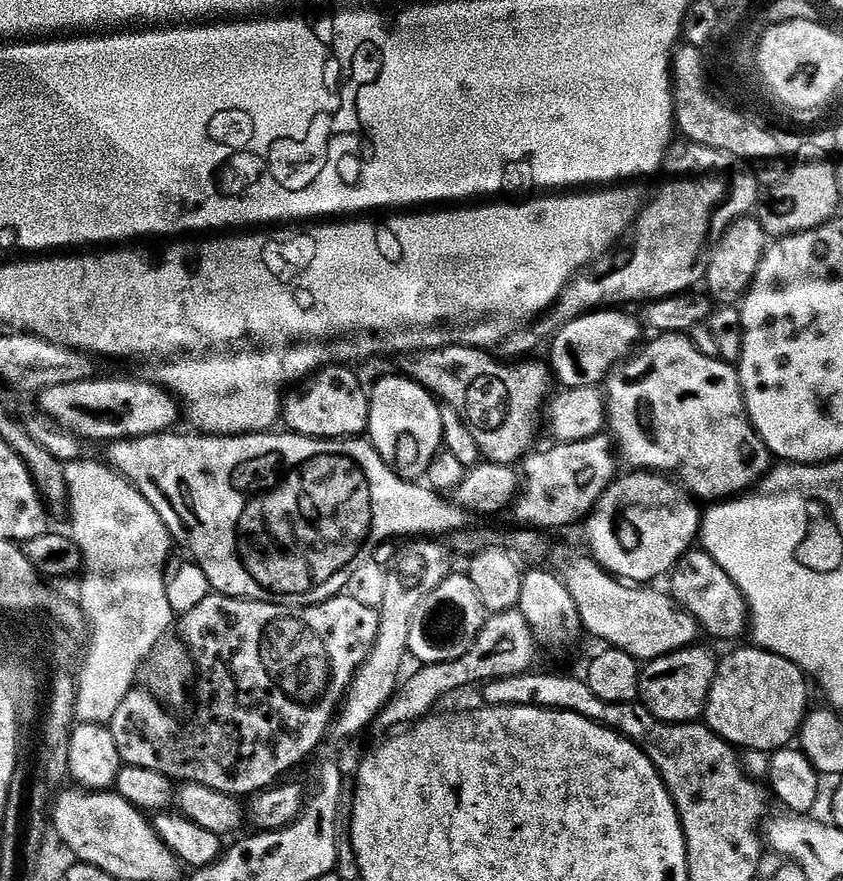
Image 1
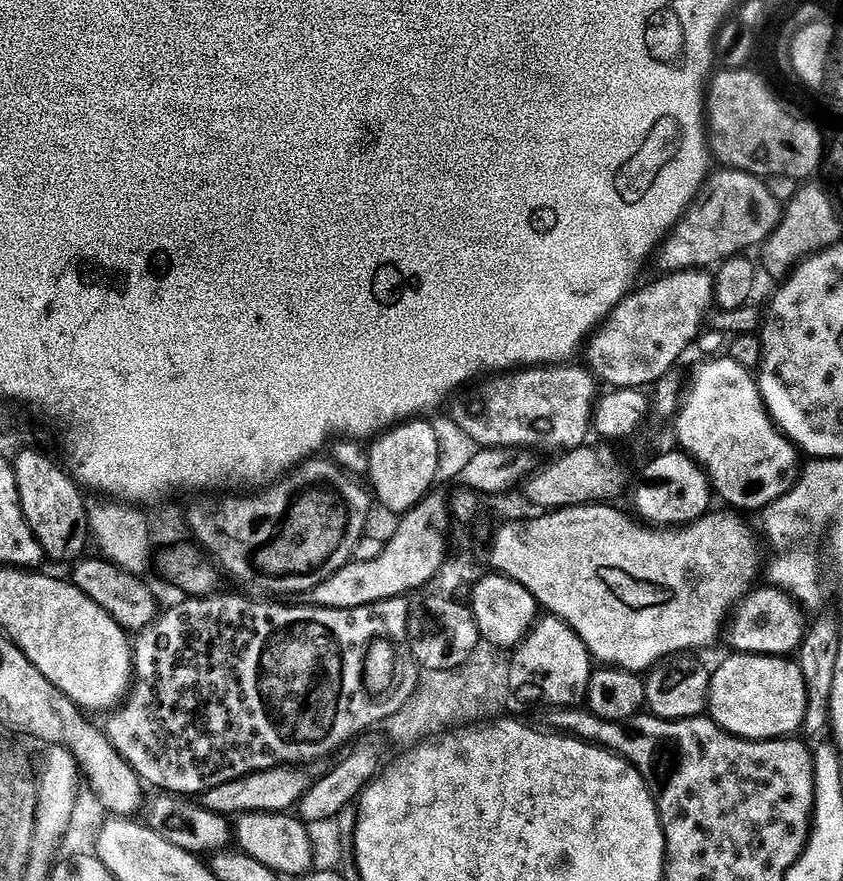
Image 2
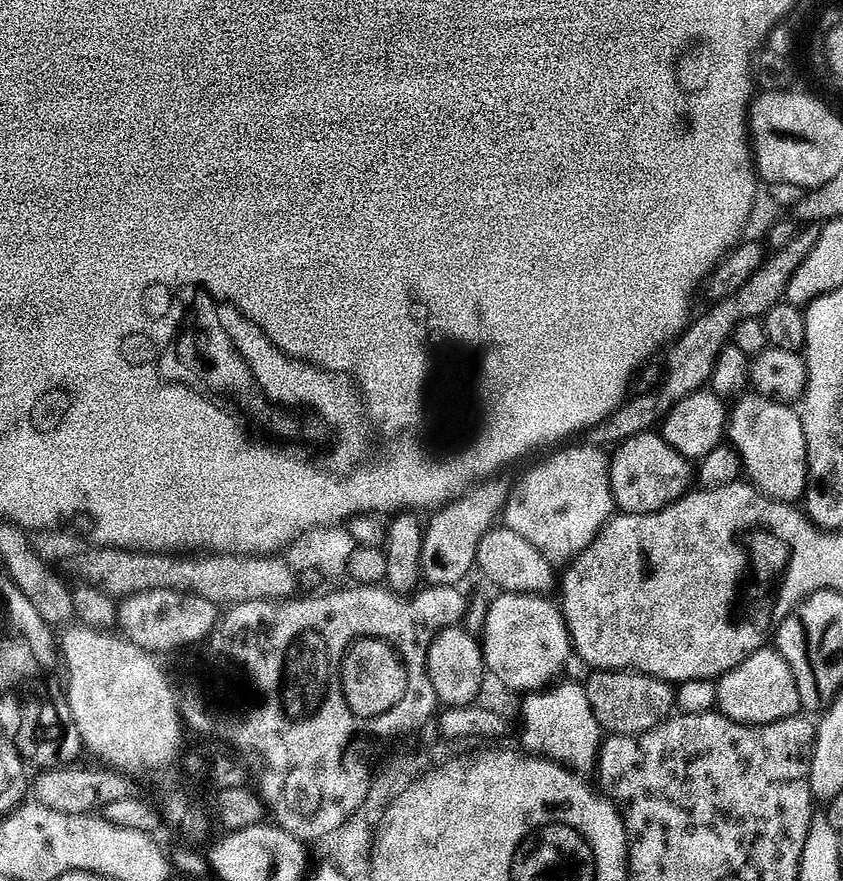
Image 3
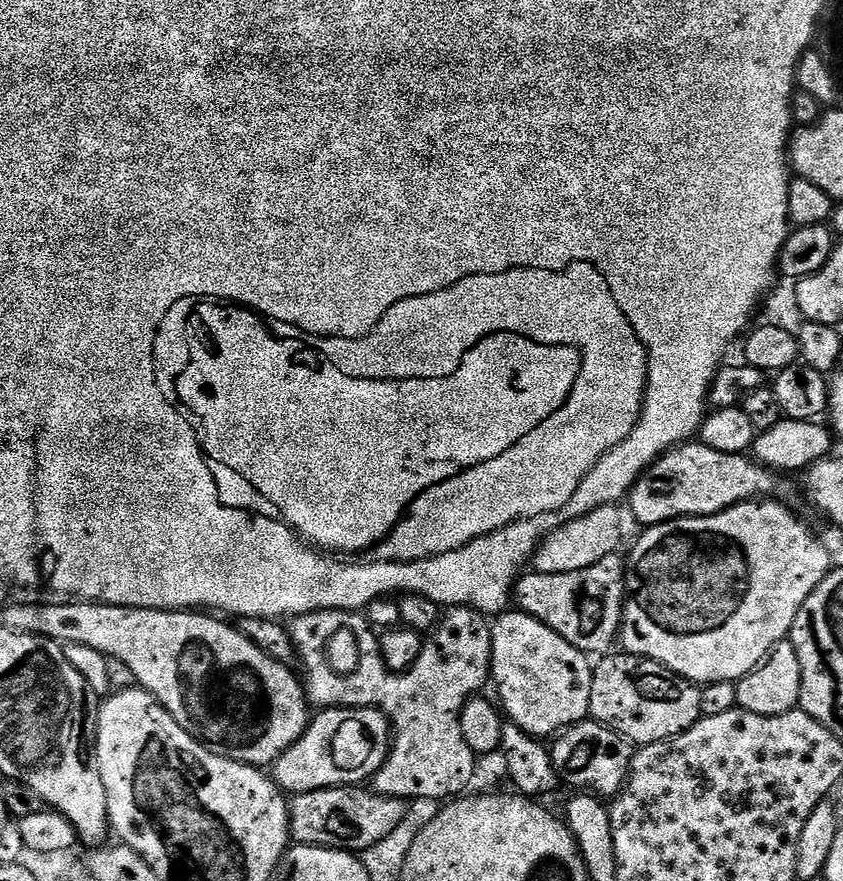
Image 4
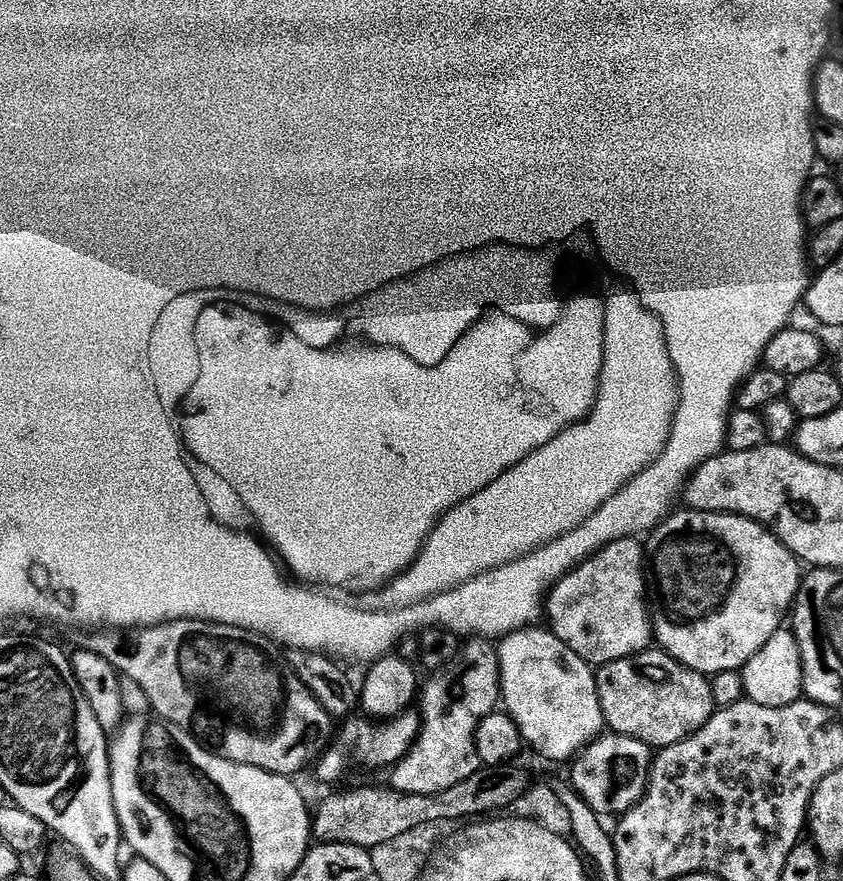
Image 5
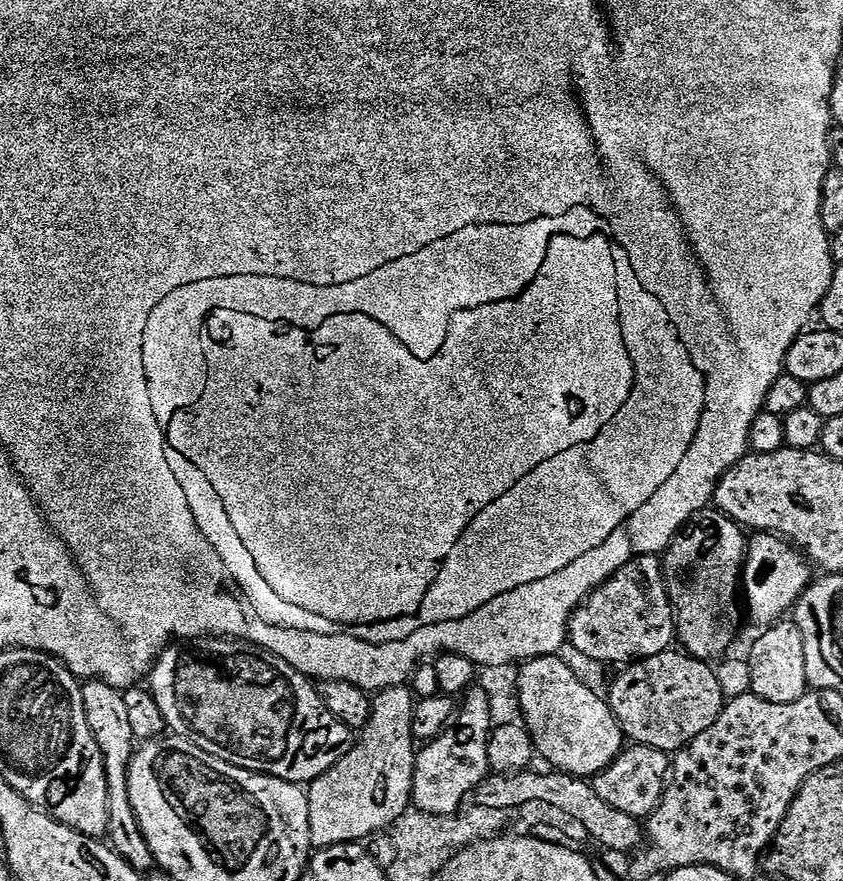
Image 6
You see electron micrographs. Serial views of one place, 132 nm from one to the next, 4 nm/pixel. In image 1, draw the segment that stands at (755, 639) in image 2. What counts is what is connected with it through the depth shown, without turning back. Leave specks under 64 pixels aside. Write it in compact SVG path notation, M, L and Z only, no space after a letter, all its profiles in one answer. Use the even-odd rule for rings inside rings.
M690 550L670 573L670 595L677 604L686 609L705 633L716 640L736 640L750 628L748 604L742 590L734 586L730 574L714 562L714 558L703 550Z

